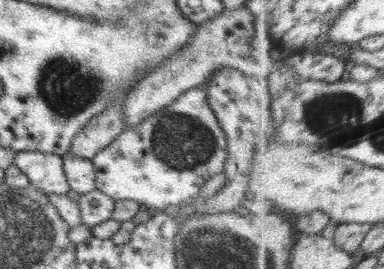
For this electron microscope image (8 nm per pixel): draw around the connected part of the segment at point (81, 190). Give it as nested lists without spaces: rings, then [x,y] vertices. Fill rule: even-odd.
[[[67,152],[62,154],[62,165],[70,190],[79,195],[95,191],[95,169],[91,160],[72,155]]]

